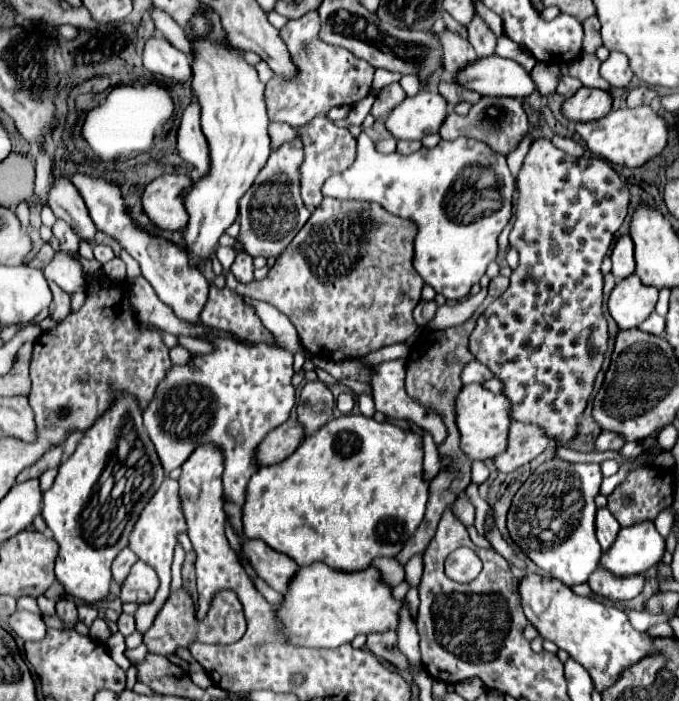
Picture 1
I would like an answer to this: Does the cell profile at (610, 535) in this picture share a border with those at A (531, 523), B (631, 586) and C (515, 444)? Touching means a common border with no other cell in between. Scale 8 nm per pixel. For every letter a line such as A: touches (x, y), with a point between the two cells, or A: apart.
A: touches (595, 532)
B: apart
C: apart

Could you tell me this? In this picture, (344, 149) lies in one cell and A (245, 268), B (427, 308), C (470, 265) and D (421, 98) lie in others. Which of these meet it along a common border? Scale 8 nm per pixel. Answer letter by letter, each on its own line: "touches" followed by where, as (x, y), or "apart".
A: apart
B: apart
C: touches (341, 171)
D: apart

